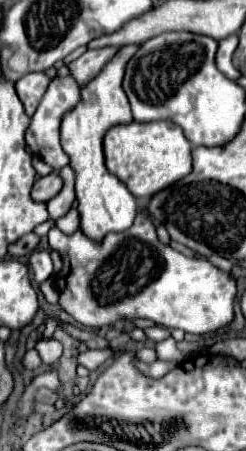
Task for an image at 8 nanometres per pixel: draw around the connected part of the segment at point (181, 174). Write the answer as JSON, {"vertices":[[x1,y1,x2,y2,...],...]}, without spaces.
{"vertices":[[131,122,115,126,105,136,103,148,109,172,113,172,143,206,149,202,149,198,153,198,153,194,159,194,167,186,179,182,193,170,193,148,183,130,173,122]]}

